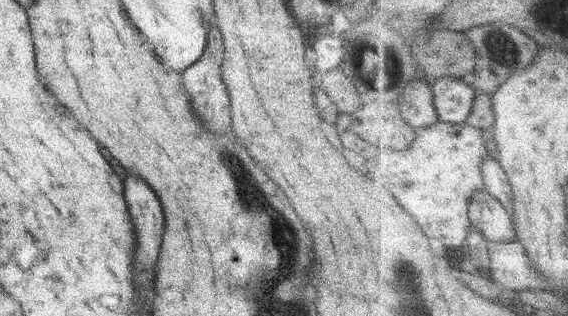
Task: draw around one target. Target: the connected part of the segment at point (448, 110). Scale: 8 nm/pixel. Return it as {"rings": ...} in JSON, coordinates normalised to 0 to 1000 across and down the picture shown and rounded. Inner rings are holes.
{"rings":[[[787,241],[768,253],[762,272],[775,386],[815,396],[824,389],[843,297],[827,247]]]}

